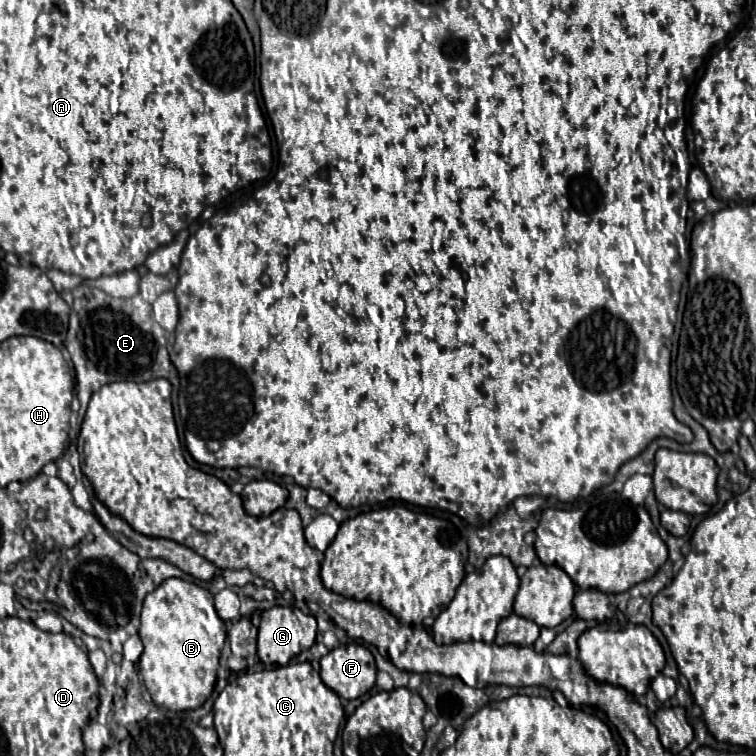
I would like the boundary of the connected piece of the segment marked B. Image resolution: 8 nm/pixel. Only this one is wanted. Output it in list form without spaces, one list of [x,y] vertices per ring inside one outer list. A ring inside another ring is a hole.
[[[169,578],[161,586],[157,586],[157,590],[153,590],[143,602],[139,636],[145,646],[145,650],[139,658],[139,674],[143,678],[143,684],[149,690],[153,702],[171,712],[195,710],[211,696],[213,686],[215,686],[217,666],[220,662],[219,656],[220,658],[225,656],[226,668],[230,674],[238,673],[231,671],[227,665],[229,656],[232,654],[231,646],[227,636],[225,639],[225,624],[213,608],[213,596],[209,590],[199,588],[193,582],[185,582],[181,578]]]

